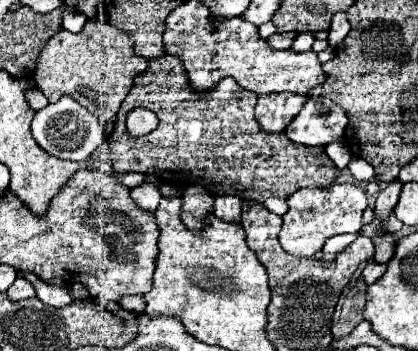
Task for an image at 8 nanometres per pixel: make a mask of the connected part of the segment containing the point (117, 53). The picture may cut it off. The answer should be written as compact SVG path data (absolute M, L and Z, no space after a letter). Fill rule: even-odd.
M86 22L80 34L60 30L48 40L36 62L34 82L48 102L58 102L64 94L72 96L84 108L90 108L104 126L104 140L110 138L106 130L114 128L118 108L134 86L134 76L140 76L148 68L148 60L134 52L134 42L126 32L112 24Z

